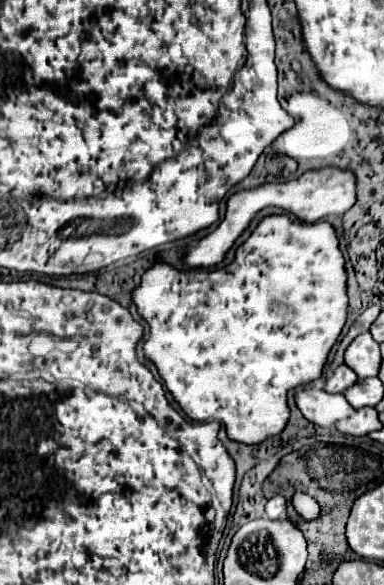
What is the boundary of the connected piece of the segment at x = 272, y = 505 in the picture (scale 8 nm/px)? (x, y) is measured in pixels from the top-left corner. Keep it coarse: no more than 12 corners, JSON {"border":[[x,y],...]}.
{"border":[[271,497],[265,505],[269,519],[285,517],[285,497]]}

